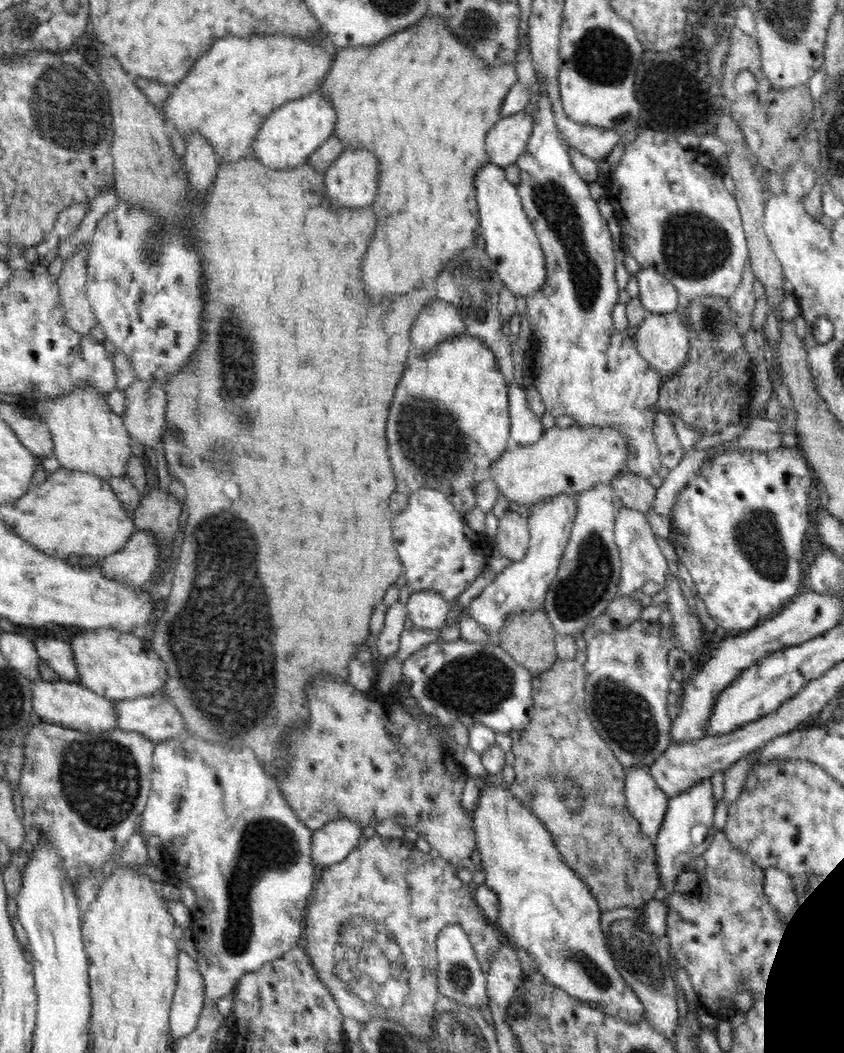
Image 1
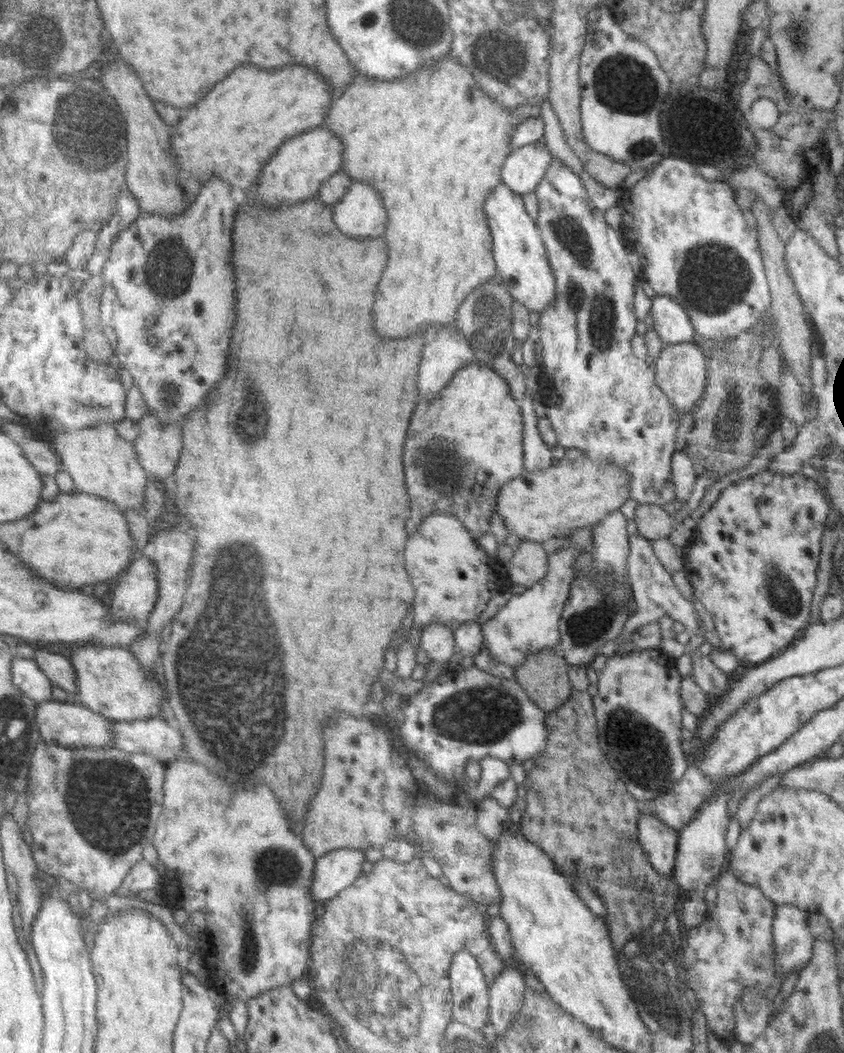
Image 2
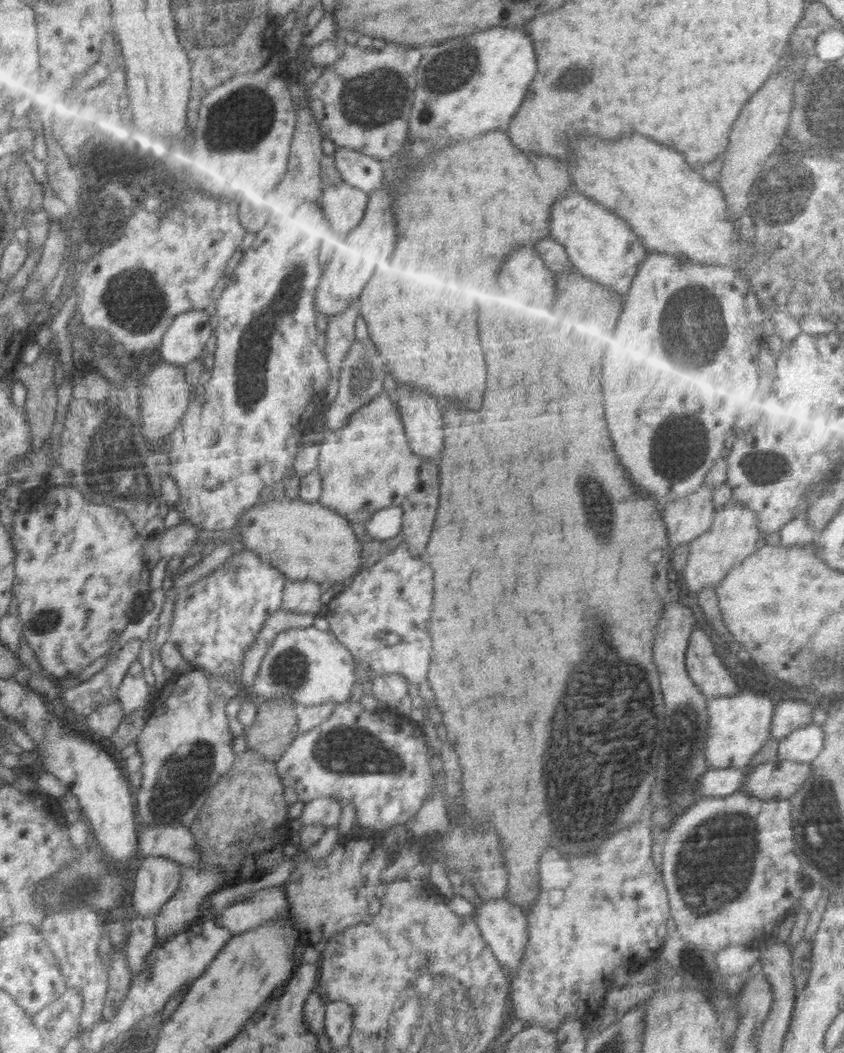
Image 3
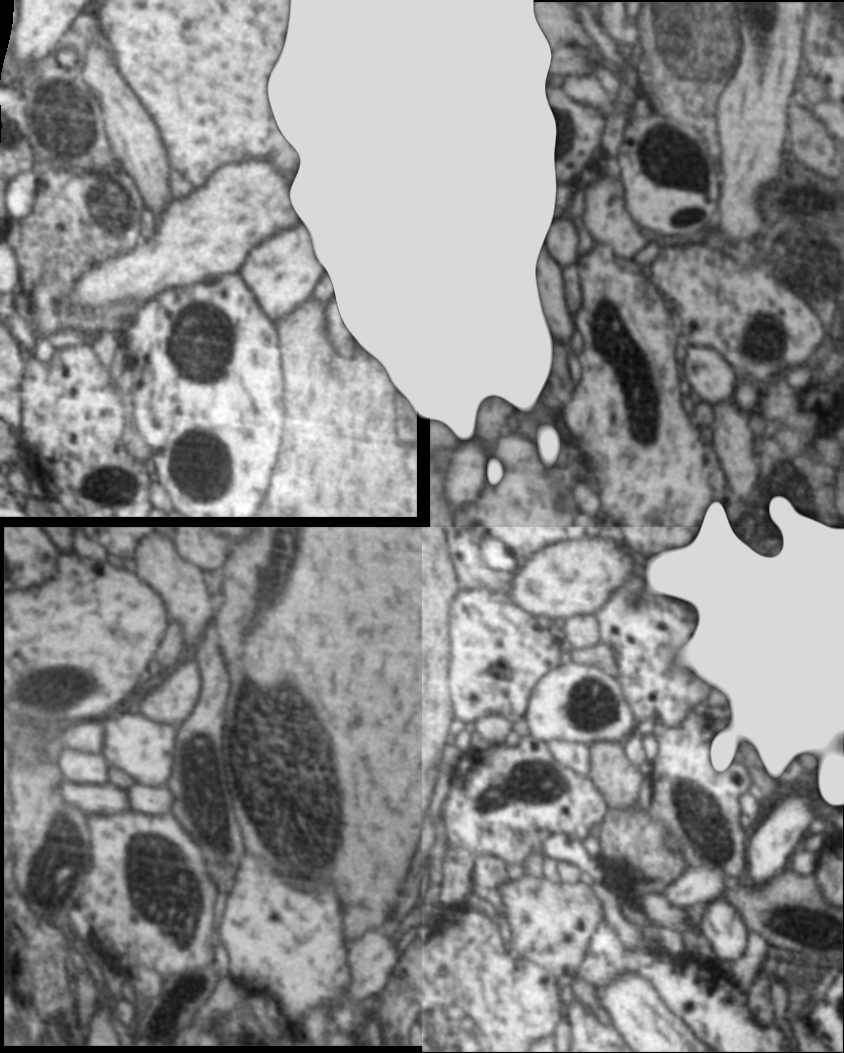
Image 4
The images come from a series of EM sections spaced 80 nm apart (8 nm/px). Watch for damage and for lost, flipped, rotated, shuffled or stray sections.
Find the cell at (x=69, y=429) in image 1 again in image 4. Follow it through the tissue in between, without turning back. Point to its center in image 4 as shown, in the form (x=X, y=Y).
(x=182, y=585)

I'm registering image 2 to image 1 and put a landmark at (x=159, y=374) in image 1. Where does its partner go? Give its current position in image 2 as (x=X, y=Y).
(x=174, y=398)

